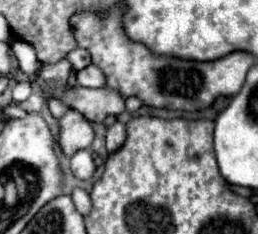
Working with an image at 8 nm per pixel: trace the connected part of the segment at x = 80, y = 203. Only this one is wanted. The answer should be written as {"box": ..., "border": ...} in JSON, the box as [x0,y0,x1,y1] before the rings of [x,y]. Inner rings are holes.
{"box":[72,187,90,215],"border":[[[76,187],[76,189],[72,191],[72,199],[74,199],[76,209],[78,209],[82,215],[88,215],[88,211],[90,211],[90,197],[88,197],[88,193],[86,193],[84,189]]]}

